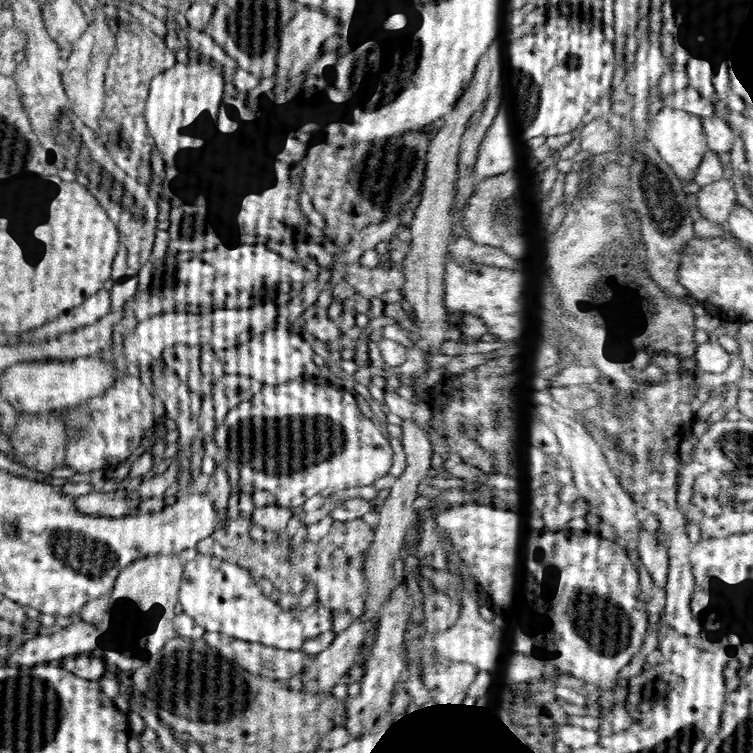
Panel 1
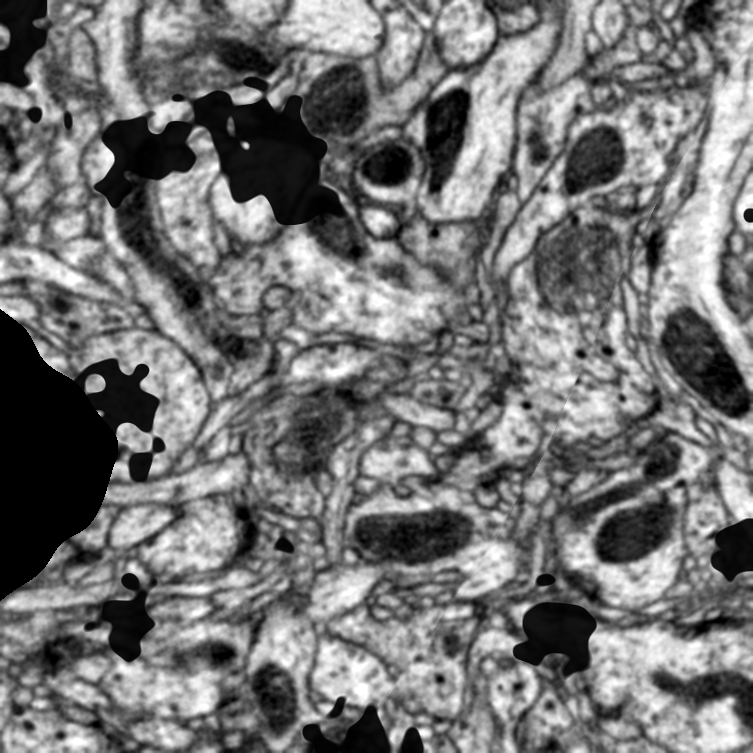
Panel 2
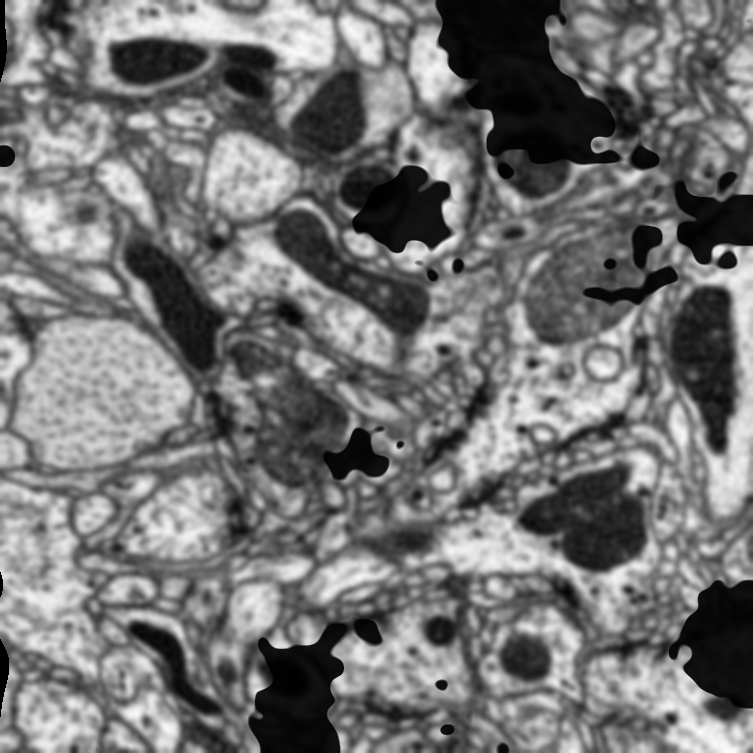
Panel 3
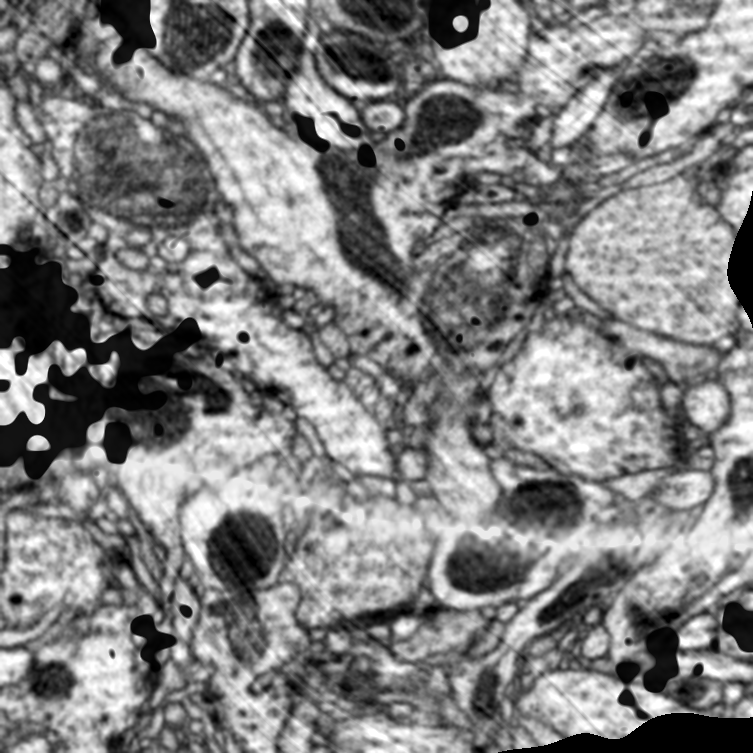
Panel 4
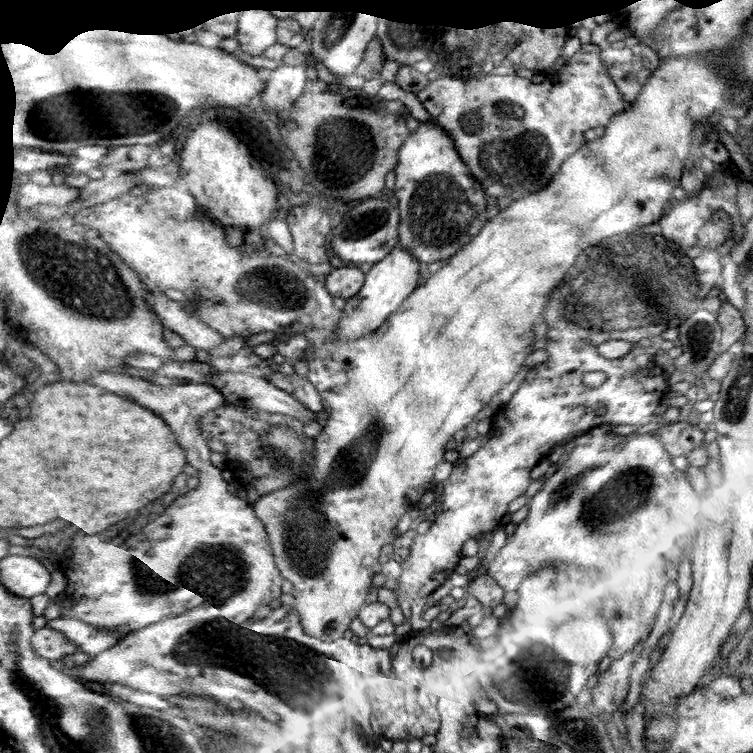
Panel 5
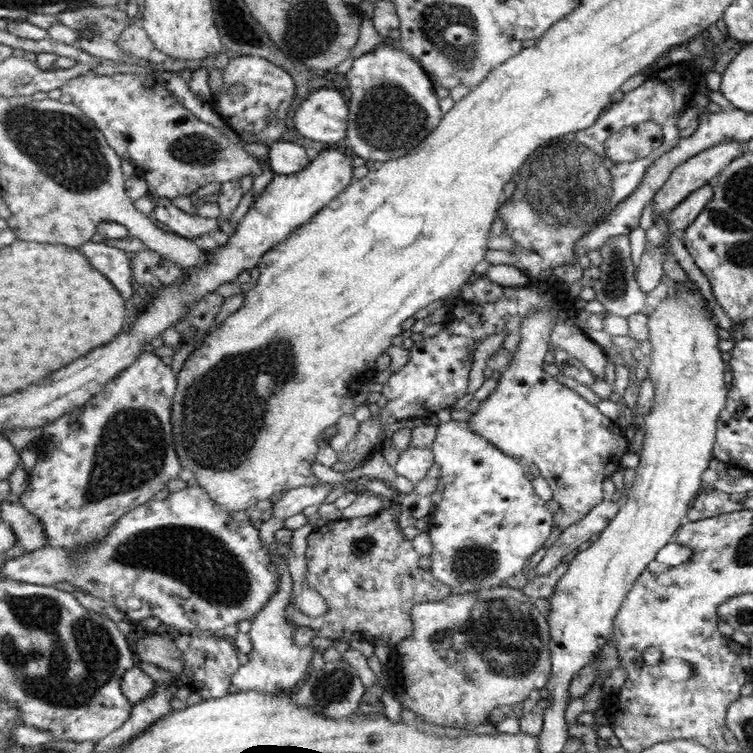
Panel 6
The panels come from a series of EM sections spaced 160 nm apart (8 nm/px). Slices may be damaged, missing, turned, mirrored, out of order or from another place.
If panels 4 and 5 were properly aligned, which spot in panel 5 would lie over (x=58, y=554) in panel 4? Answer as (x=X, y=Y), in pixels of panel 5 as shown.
(x=743, y=647)

